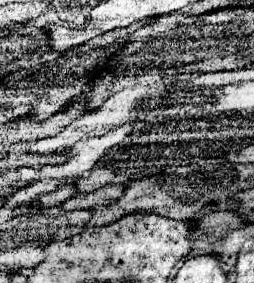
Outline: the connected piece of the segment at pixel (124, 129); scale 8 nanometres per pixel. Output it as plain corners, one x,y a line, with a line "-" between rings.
132,121
132,123
126,123
126,125
112,127
102,137
82,139
82,141
74,143
70,149
62,151
68,159
60,165
44,165
44,167
38,167
38,169
18,167
16,173
20,177
20,183
30,185
30,183
44,181
44,179
64,179
64,177
70,177
70,175
80,175
80,173
92,169
102,153
106,153
110,147
118,145
136,127
138,127
138,121

